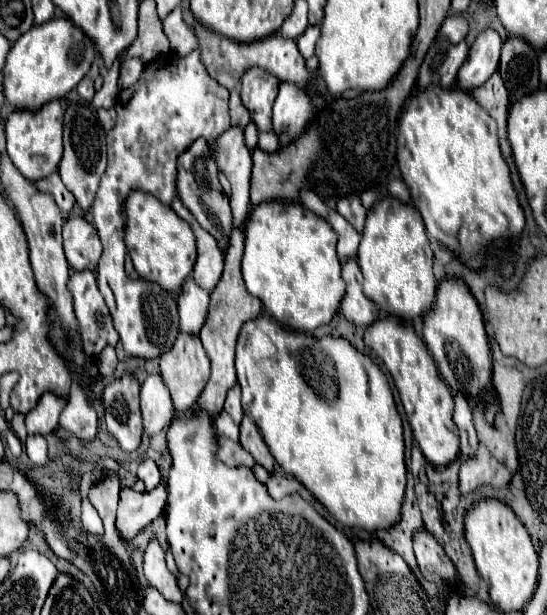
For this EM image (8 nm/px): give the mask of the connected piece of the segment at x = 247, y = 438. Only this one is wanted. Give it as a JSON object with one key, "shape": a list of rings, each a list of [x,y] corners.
{"shape":[[[243,416],[243,422],[241,422],[239,428],[241,428],[241,446],[253,456],[253,460],[257,464],[261,464],[265,470],[273,472],[275,458],[269,452],[267,444],[263,442],[263,436],[261,436],[259,428],[255,426],[255,422],[249,416]]]}

